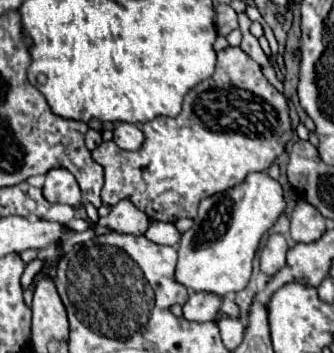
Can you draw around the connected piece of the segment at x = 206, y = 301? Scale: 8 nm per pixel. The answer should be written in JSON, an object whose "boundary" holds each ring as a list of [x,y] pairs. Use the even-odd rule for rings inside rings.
{"boundary":[[[190,292],[188,304],[184,304],[184,318],[196,322],[210,322],[216,320],[220,310],[222,296],[212,292]]]}

